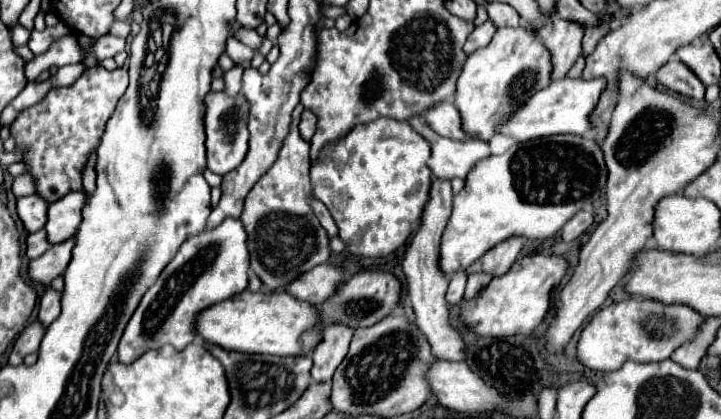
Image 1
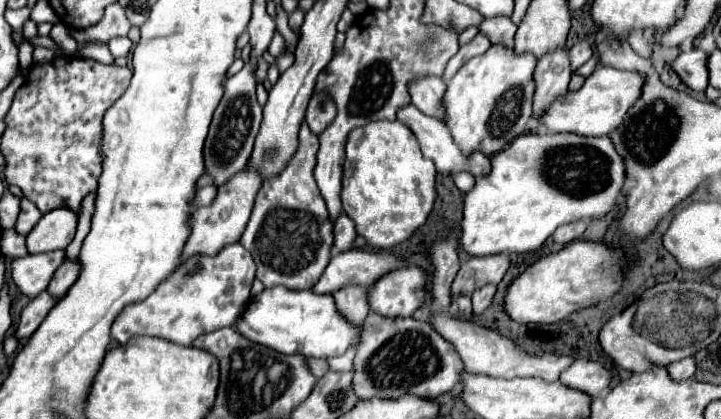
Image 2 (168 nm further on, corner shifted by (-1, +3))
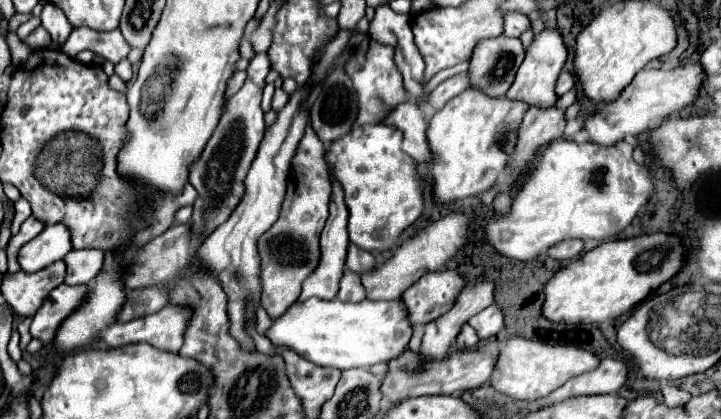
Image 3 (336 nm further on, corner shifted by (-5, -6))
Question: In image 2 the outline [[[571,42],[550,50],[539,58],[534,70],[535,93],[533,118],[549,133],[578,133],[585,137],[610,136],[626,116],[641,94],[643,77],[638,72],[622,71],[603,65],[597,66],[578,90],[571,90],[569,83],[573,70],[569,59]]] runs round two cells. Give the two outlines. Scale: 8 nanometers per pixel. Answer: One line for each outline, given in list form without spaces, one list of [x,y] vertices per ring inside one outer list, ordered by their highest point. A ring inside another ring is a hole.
[[[571,42],[550,50],[539,58],[534,70],[533,118],[537,119],[556,98],[567,93],[573,70],[569,59]]]
[[[599,65],[588,78],[585,78],[584,83],[578,90],[569,88],[567,93],[561,98],[556,98],[537,120],[540,126],[544,126],[544,131],[549,133],[571,132],[585,137],[610,136],[610,133],[623,123],[627,111],[630,110],[630,107],[640,96],[642,86],[643,77],[638,72],[622,71],[621,69],[614,69],[614,67]]]

